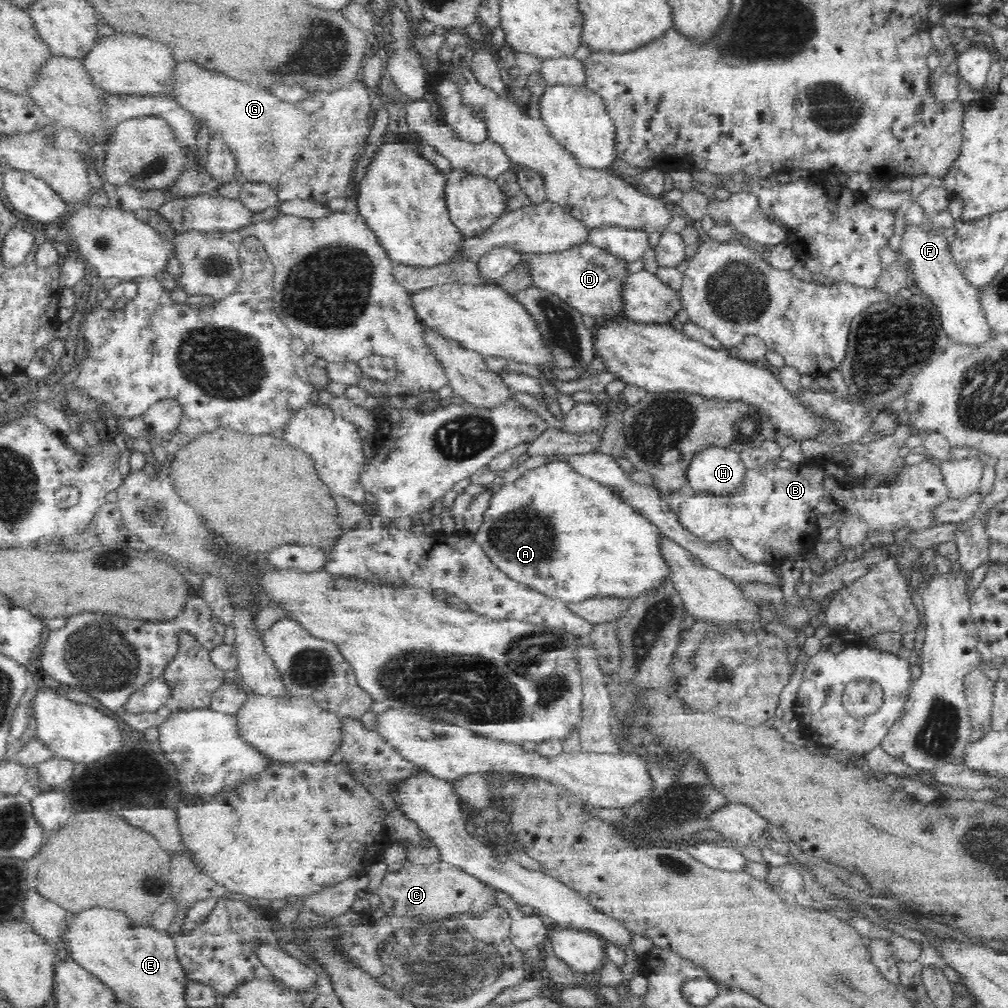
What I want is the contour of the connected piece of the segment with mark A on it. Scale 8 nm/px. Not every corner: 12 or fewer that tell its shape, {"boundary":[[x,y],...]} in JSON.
{"boundary":[[568,460],[491,495],[476,541],[565,603],[666,588],[660,528]]}

